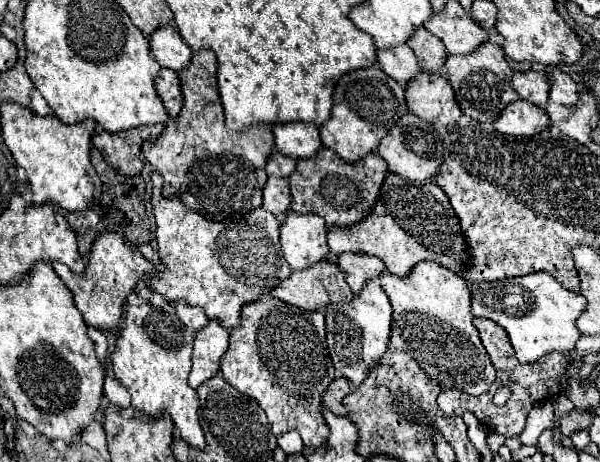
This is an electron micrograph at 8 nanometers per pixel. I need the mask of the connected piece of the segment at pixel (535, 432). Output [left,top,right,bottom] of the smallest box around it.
[519,400,553,446]

